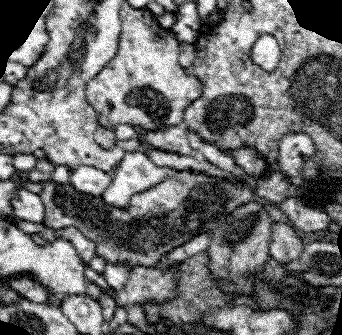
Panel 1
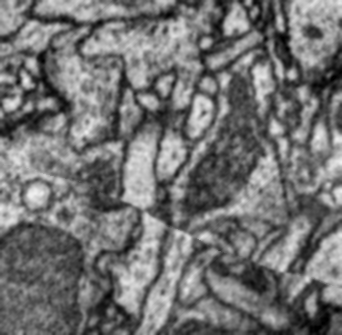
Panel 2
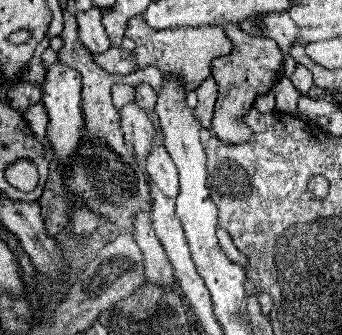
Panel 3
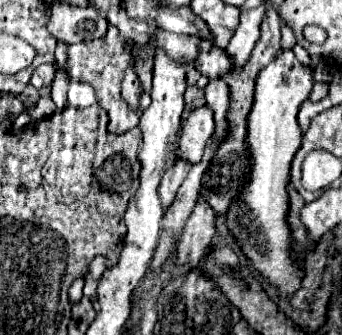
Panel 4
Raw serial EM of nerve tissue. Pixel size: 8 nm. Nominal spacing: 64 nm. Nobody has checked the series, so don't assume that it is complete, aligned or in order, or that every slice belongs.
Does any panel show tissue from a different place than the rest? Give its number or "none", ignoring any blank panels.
none

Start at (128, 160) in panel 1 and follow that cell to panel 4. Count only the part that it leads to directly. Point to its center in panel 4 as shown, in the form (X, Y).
(177, 173)

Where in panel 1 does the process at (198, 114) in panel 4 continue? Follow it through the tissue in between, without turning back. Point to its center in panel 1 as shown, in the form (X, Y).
(91, 182)

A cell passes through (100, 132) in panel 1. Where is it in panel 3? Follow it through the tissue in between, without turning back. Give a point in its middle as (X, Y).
(104, 175)

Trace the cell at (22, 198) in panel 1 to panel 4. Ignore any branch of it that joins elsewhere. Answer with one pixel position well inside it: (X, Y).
(259, 220)

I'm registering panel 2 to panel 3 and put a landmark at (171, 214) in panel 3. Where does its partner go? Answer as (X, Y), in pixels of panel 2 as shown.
(157, 210)

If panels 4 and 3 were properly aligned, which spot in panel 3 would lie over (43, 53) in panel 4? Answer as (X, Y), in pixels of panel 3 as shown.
(297, 52)

